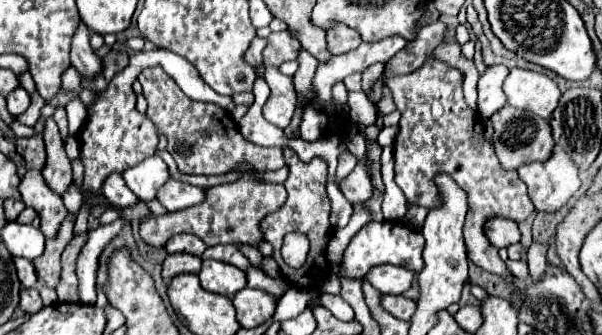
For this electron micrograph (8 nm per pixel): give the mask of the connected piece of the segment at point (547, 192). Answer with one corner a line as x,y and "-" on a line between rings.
555,149
547,163
523,165
519,177
527,185
535,209
543,213
559,211
581,185
575,163
561,149

